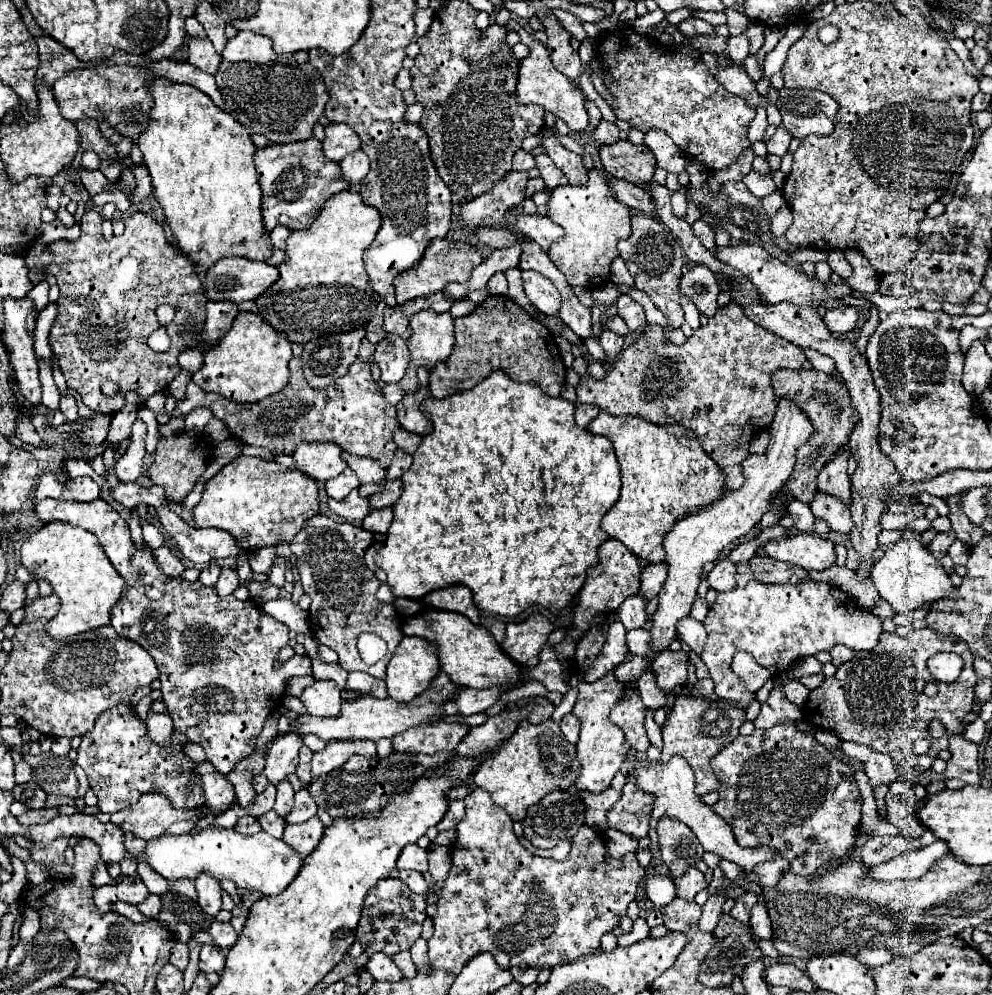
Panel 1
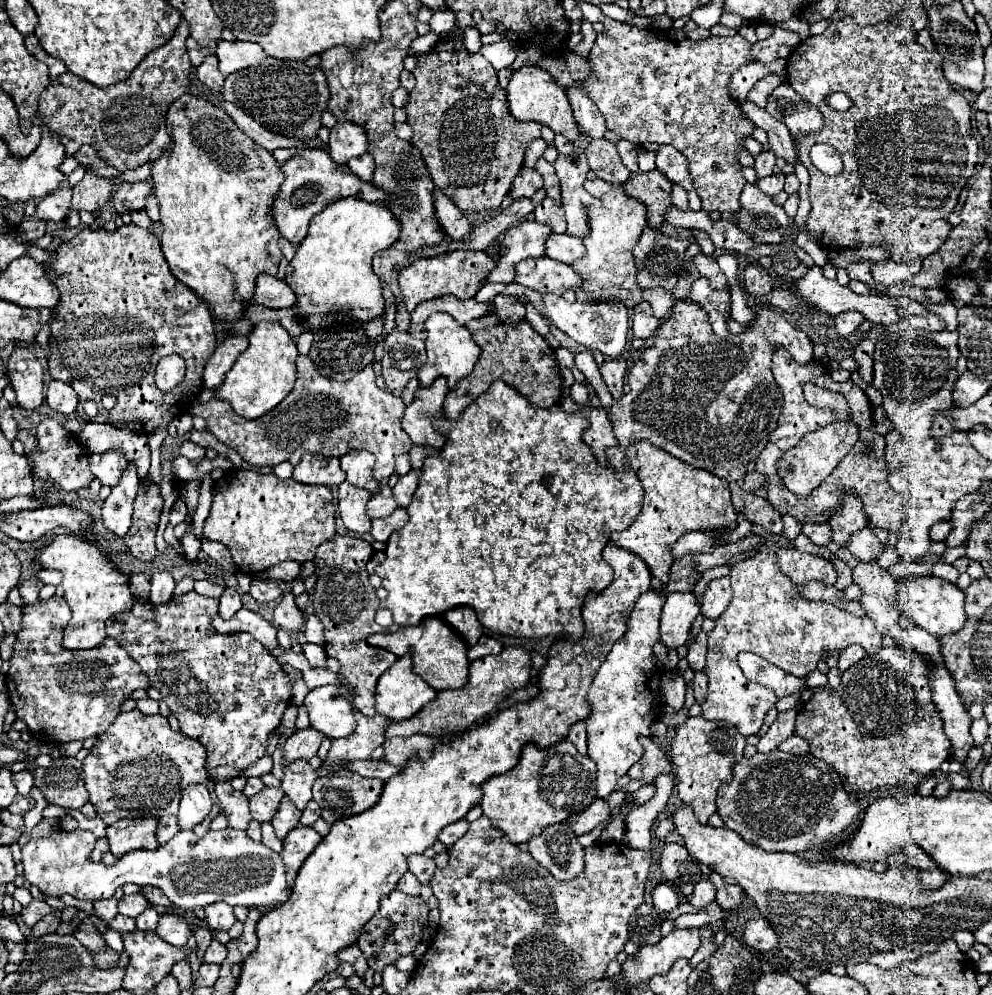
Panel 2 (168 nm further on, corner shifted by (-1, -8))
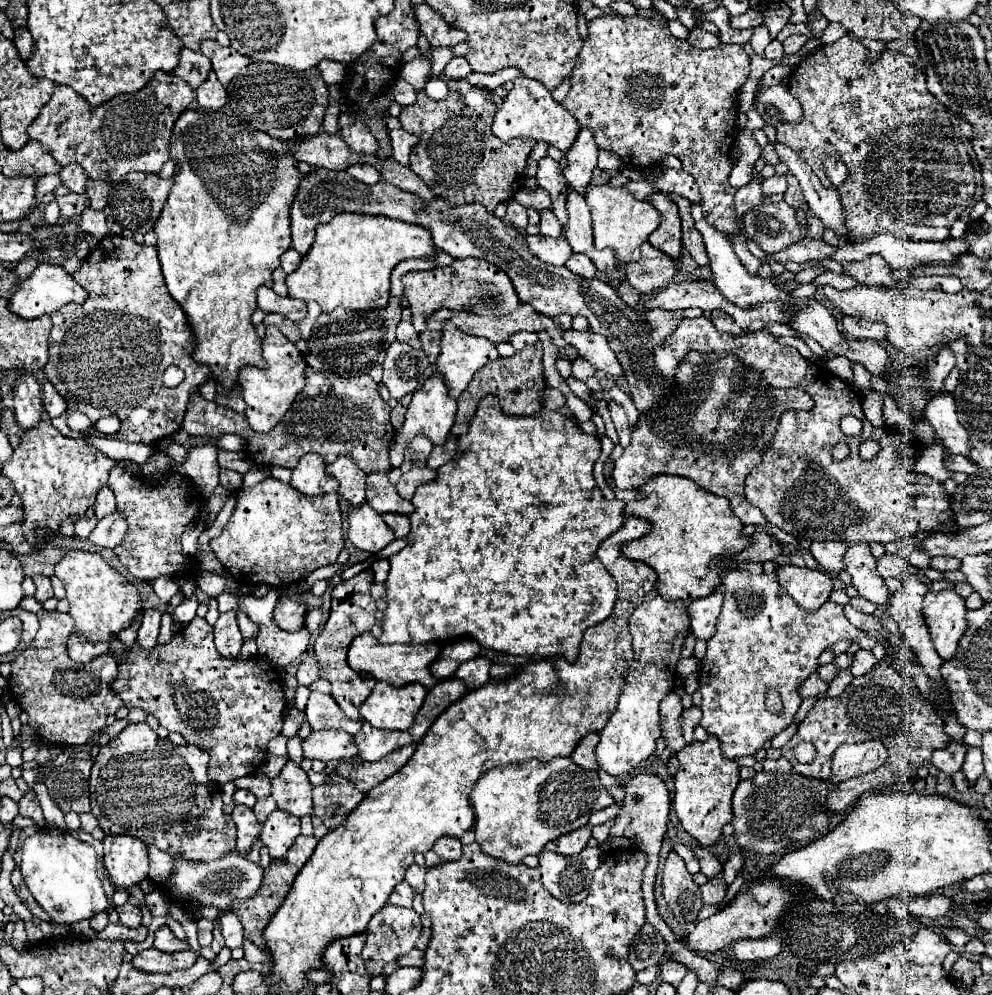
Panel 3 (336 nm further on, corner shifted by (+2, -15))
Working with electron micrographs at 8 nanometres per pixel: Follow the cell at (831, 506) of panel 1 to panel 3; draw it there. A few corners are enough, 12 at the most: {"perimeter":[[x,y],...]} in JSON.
{"perimeter":[[897,554],[877,558],[881,578],[899,576],[907,562]]}

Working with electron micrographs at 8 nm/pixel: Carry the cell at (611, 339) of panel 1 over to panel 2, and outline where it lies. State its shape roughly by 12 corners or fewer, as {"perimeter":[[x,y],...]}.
{"perimeter":[[604,361],[602,379],[614,401],[622,395],[626,361]]}

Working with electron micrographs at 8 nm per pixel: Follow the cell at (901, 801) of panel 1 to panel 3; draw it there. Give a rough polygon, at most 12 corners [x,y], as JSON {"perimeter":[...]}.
{"perimeter":[[917,896],[909,902],[915,916],[933,920],[951,910],[949,896]]}

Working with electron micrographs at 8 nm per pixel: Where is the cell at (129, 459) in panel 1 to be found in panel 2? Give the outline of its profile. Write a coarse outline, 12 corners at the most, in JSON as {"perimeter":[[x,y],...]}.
{"perimeter":[[128,465],[102,505],[104,527],[116,537],[130,529],[140,479]]}

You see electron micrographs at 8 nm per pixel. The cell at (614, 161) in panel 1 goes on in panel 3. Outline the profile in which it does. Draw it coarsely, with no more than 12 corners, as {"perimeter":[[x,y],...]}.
{"perimeter":[[663,192],[647,200],[661,214],[649,236],[655,248],[673,260],[681,252],[677,204]]}

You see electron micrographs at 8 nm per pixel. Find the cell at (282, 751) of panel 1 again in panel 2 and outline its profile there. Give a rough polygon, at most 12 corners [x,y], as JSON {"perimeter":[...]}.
{"perimeter":[[296,731],[284,747],[284,759],[312,759],[324,733]]}

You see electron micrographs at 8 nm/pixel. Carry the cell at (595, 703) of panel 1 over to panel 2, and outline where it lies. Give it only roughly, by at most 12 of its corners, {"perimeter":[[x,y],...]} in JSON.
{"perimeter":[[666,595],[636,601],[588,691],[600,799],[662,709],[652,647]]}

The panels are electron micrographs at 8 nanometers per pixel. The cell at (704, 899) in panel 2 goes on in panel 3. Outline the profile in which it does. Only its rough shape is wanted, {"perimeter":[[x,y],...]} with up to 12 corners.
{"perimeter":[[721,876],[701,886],[703,904],[719,904],[727,886]]}

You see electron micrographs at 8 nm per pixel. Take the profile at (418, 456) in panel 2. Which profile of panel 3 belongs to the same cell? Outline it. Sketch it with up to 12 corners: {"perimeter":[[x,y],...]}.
{"perimeter":[[457,438],[433,446],[427,468],[437,470],[457,452]]}

